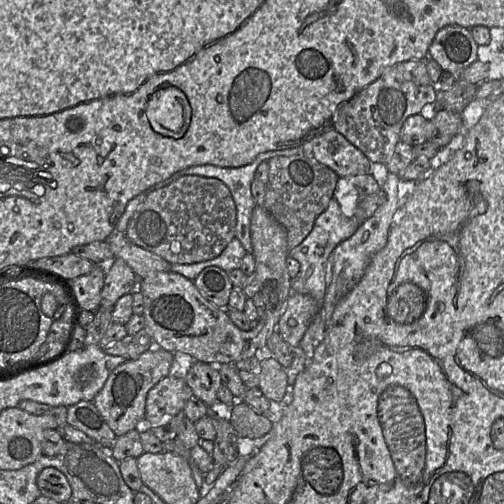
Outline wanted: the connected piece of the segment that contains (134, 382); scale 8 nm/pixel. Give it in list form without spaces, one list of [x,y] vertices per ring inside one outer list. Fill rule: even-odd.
[[[154,347],[137,359],[127,360],[110,373],[93,402],[117,437],[135,429],[136,425],[145,418],[147,394],[160,380],[169,375],[172,362],[172,352]]]

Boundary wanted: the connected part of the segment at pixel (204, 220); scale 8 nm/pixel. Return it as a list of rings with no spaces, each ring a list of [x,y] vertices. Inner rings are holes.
[[[182,176],[150,192],[131,217],[125,236],[133,244],[172,264],[218,257],[235,238],[236,207],[228,187],[216,178]]]

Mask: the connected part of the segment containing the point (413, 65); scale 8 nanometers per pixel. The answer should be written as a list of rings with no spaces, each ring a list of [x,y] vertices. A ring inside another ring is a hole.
[[[407,60],[395,64],[338,109],[332,128],[359,149],[372,163],[386,164],[391,159],[405,120],[436,101],[437,88],[428,74],[426,60]]]

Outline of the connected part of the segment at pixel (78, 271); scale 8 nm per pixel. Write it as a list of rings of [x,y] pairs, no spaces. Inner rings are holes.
[[[70,252],[62,256],[49,257],[31,262],[37,270],[53,273],[71,282],[79,276],[90,273],[95,264]]]

